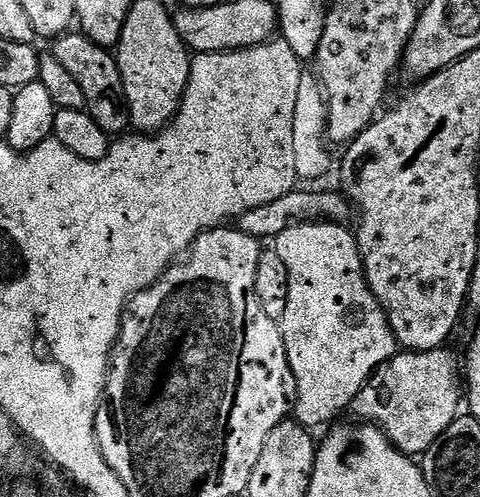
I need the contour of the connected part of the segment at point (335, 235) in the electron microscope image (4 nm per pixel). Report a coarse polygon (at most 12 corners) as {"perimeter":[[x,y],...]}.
{"perimeter":[[357,235],[272,241],[292,416],[337,421],[400,351]]}

